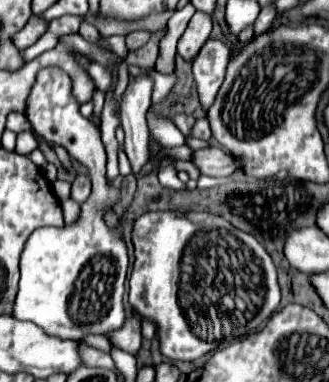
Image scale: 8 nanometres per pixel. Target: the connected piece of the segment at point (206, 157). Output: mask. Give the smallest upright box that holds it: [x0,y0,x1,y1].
[191,146,241,176]

